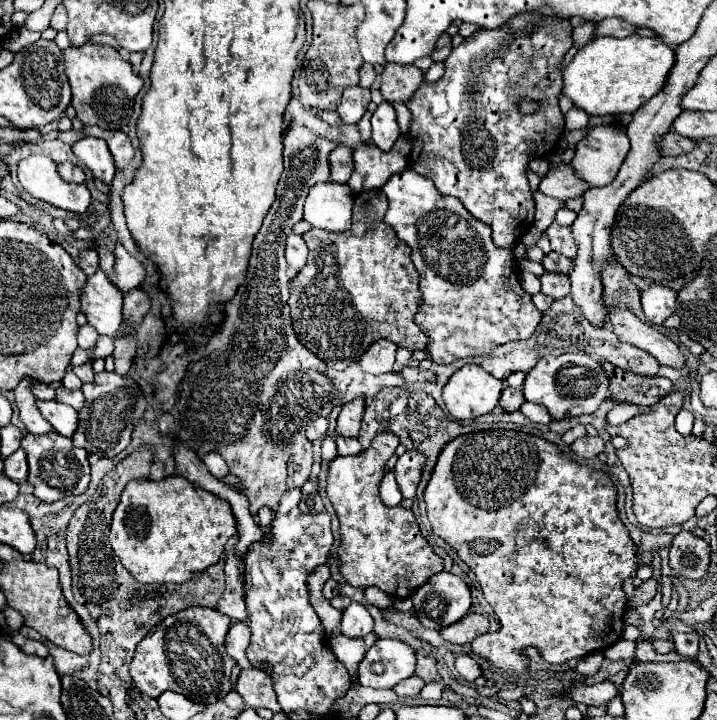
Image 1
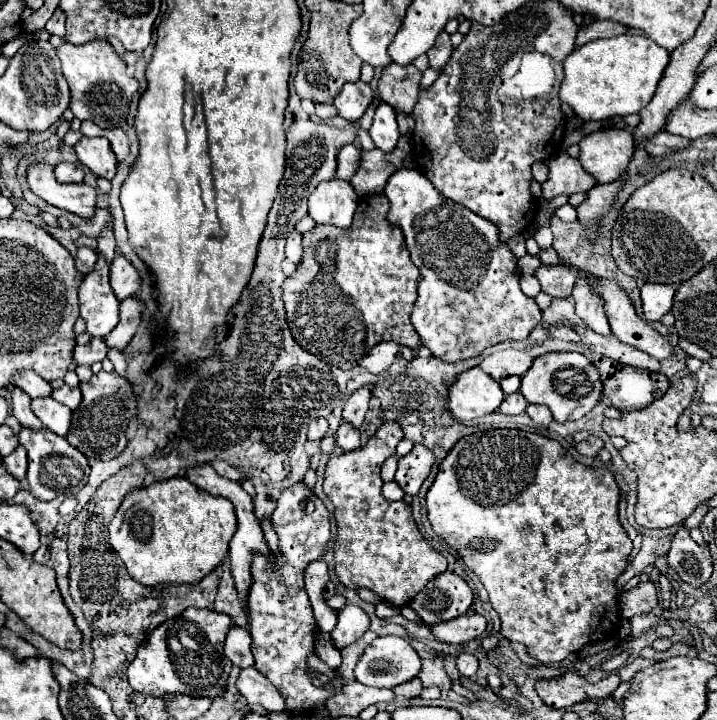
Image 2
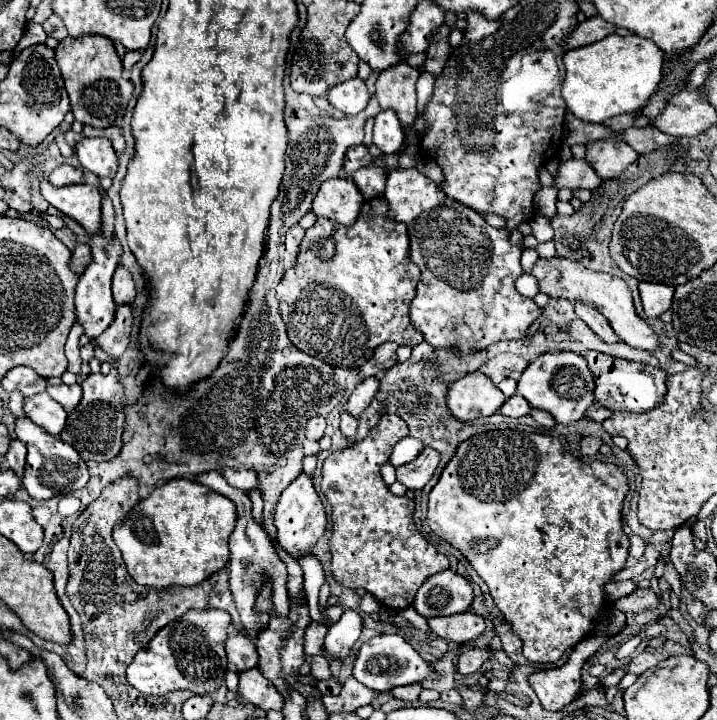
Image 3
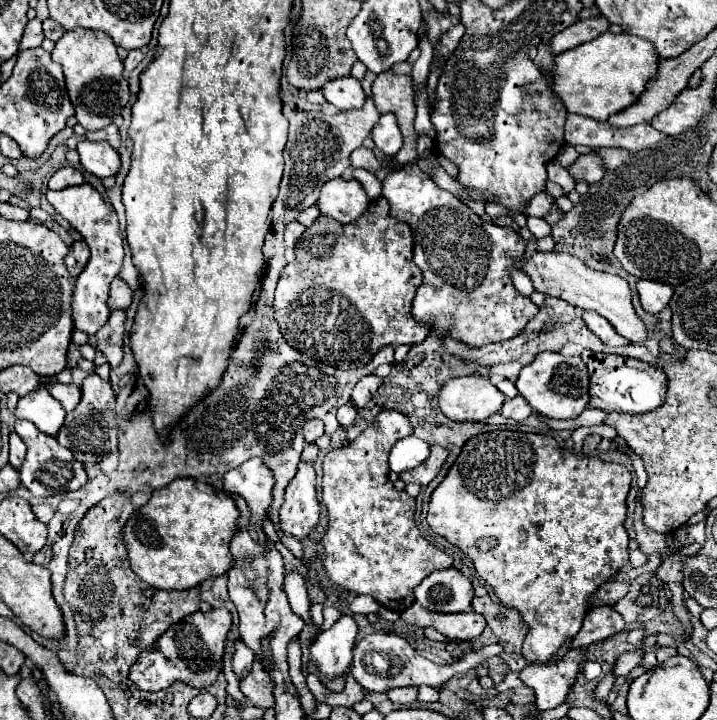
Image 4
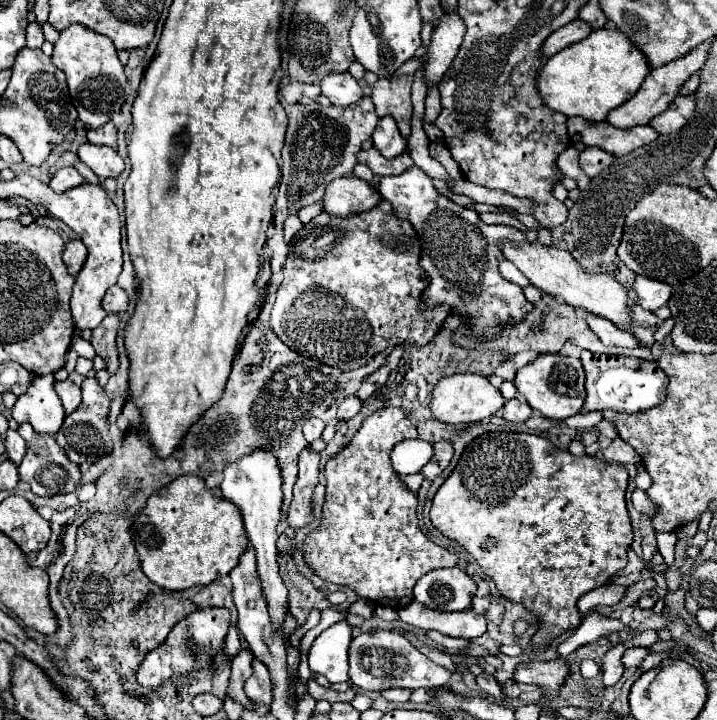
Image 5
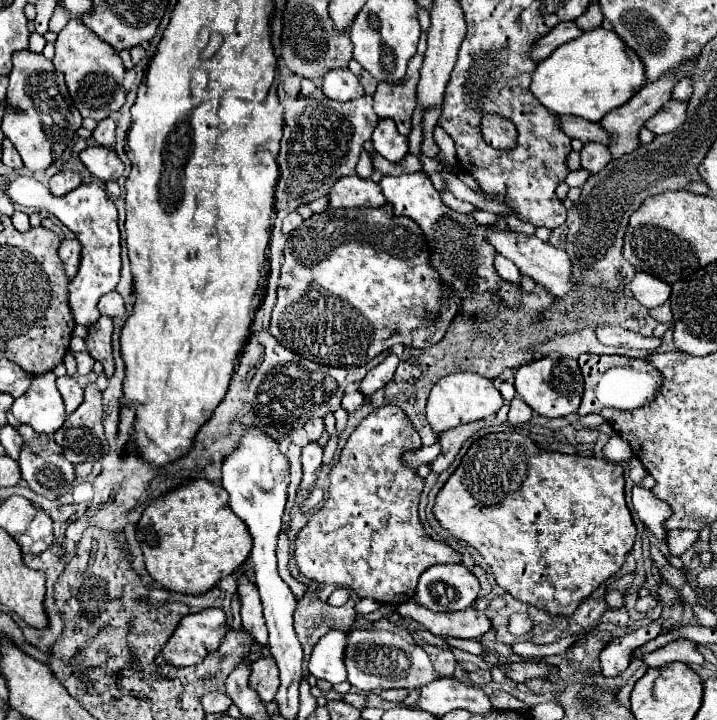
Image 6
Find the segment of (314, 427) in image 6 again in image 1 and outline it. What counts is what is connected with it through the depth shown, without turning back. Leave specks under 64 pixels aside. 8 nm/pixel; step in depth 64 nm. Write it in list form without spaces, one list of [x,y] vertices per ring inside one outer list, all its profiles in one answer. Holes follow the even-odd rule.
[[[316,418],[306,428],[306,436],[308,436],[308,440],[318,440],[318,438],[324,438],[326,436],[326,430],[328,430],[328,420],[326,418]]]

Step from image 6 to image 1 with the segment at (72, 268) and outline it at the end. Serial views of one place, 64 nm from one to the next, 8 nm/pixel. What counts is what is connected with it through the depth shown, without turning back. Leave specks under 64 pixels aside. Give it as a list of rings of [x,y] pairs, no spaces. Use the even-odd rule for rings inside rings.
[[[80,250],[78,266],[80,266],[88,276],[94,276],[94,274],[98,272],[98,264],[100,264],[100,258],[98,258],[96,250]]]

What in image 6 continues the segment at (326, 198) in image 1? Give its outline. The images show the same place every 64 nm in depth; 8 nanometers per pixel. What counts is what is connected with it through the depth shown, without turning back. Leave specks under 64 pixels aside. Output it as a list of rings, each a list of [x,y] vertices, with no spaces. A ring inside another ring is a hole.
[[[344,176],[330,188],[328,202],[332,208],[378,208],[386,204],[386,198],[376,182],[358,176]]]

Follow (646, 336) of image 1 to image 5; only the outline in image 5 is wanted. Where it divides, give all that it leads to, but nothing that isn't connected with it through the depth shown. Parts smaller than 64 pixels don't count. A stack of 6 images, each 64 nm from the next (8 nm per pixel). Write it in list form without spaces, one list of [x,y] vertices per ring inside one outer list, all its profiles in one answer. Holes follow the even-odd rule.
[[[526,242],[522,246],[502,244],[502,252],[504,252],[506,260],[514,262],[516,268],[530,280],[530,284],[536,286],[538,290],[542,290],[544,294],[558,296],[574,308],[584,308],[592,314],[598,314],[598,316],[614,322],[620,330],[632,332],[632,310],[628,306],[628,292],[622,286],[622,282],[618,282],[614,276],[584,272],[580,268],[578,260],[574,256],[570,256],[570,252],[558,250],[554,246],[548,248],[538,242],[536,244]]]

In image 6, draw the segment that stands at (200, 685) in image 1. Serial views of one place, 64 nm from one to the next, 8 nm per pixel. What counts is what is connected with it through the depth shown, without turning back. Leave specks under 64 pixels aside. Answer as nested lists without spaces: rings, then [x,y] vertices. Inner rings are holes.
[[[206,608],[206,610],[200,610],[200,612],[194,612],[194,614],[188,614],[180,620],[178,628],[174,630],[174,634],[170,636],[170,640],[164,644],[164,648],[160,650],[160,654],[156,656],[154,664],[156,666],[196,666],[204,660],[204,656],[208,656],[210,652],[216,652],[224,634],[228,632],[228,626],[226,626],[226,614],[222,608]]]

